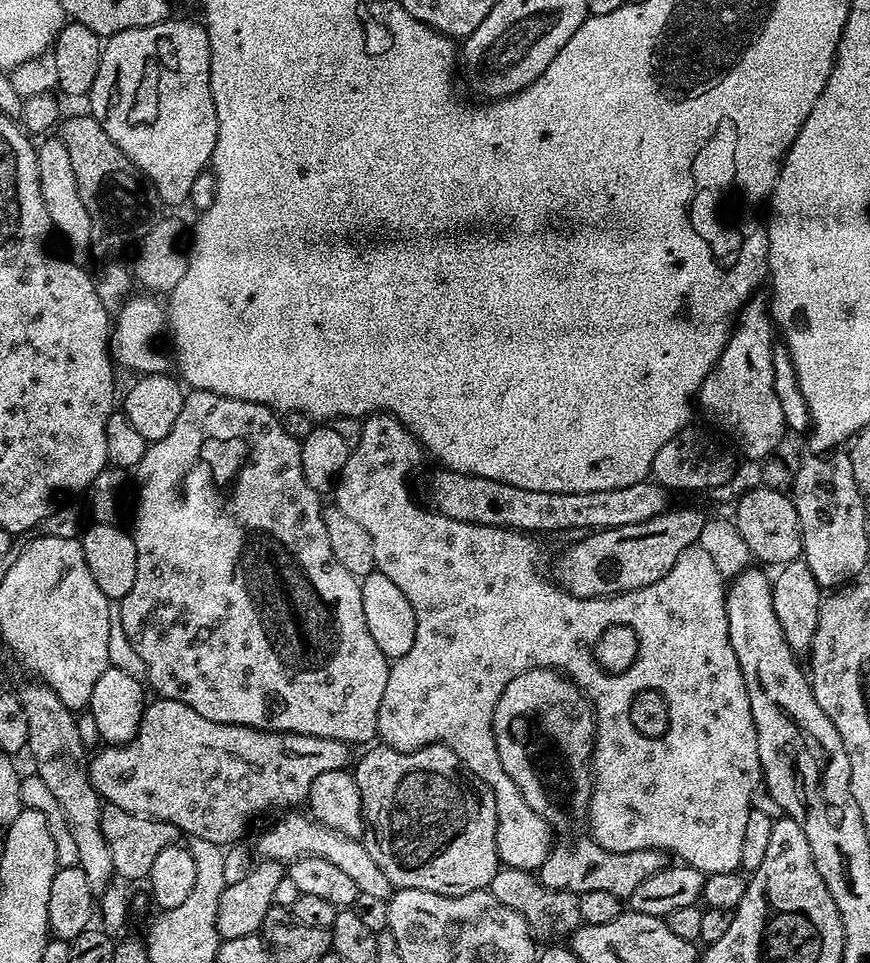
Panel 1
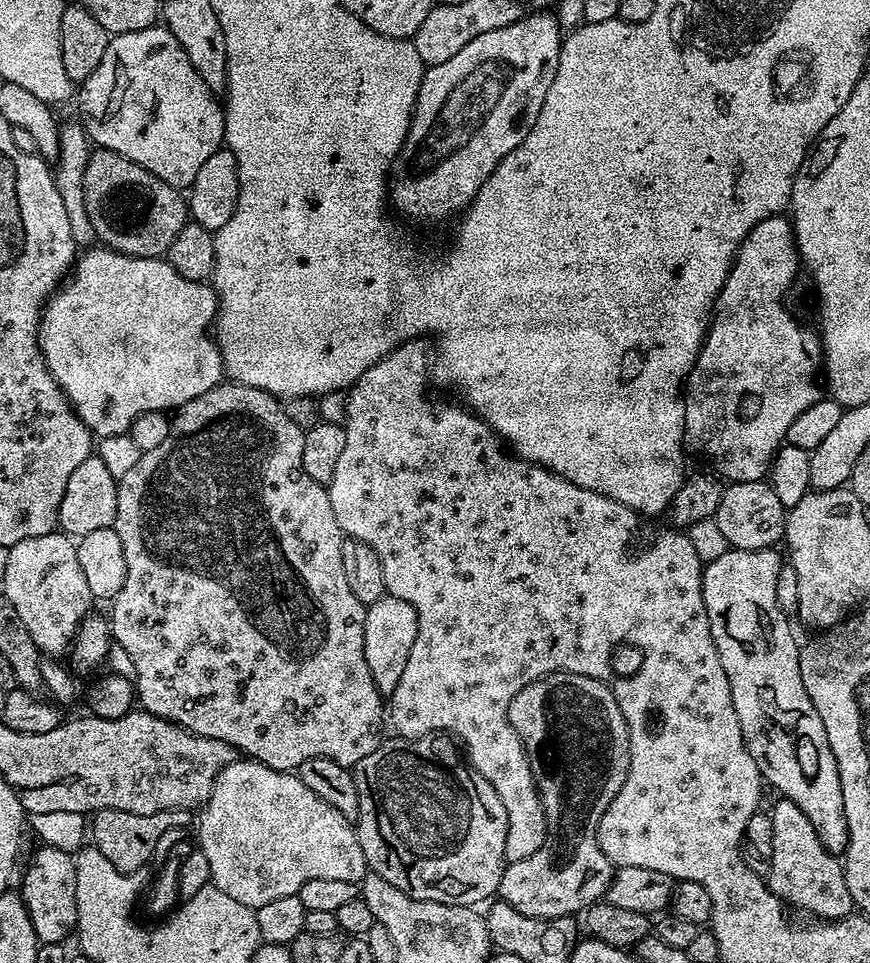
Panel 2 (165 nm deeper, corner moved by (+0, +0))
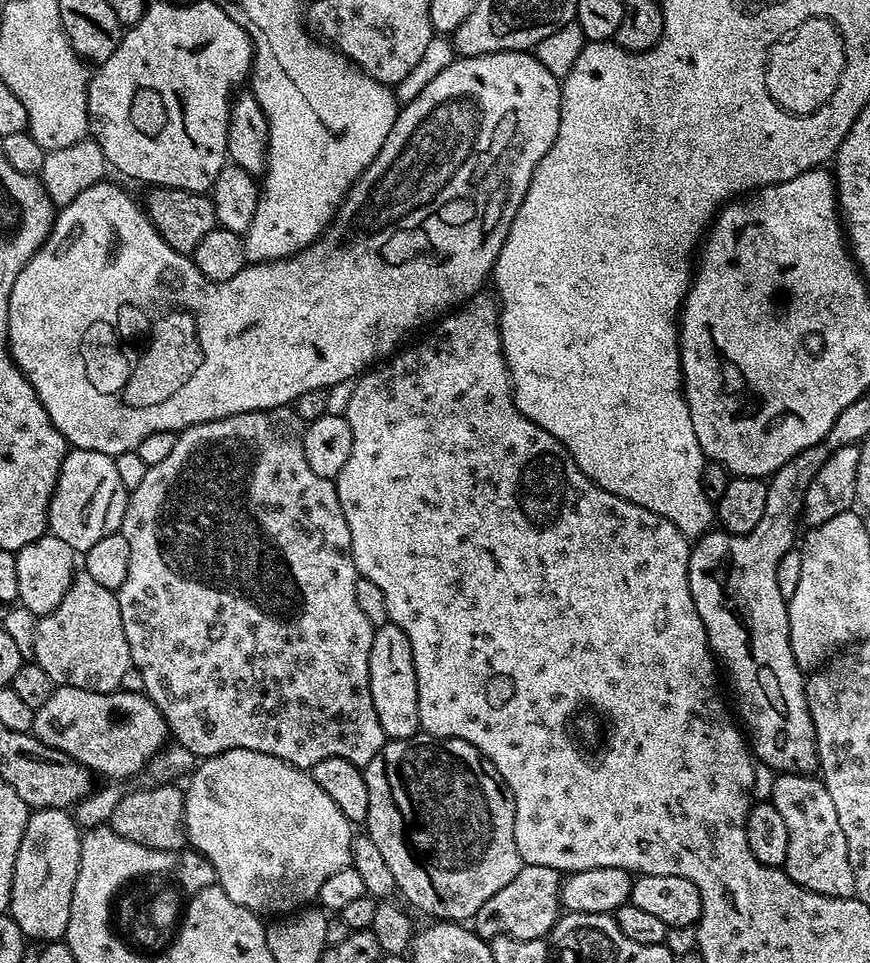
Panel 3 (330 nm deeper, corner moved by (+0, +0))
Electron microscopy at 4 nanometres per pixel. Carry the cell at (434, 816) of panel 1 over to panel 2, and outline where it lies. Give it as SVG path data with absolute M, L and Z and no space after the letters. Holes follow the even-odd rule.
M444 734L419 736L417 740L395 739L385 739L376 747L374 754L366 754L366 758L362 758L362 762L355 765L354 768L358 786L358 802L360 803L360 816L354 823L358 842L362 846L362 854L366 854L369 869L375 875L386 878L386 882L390 882L390 886L398 886L398 890L410 894L415 900L465 906L480 906L480 903L483 905L489 898L497 895L500 879L506 867L504 855L506 854L506 826L508 823L506 822L506 806L502 806L502 798L498 798L494 786L490 786L490 782L486 782L486 778L482 778L482 774L478 774L469 767L465 757L464 760L460 757L461 749L455 739Z

